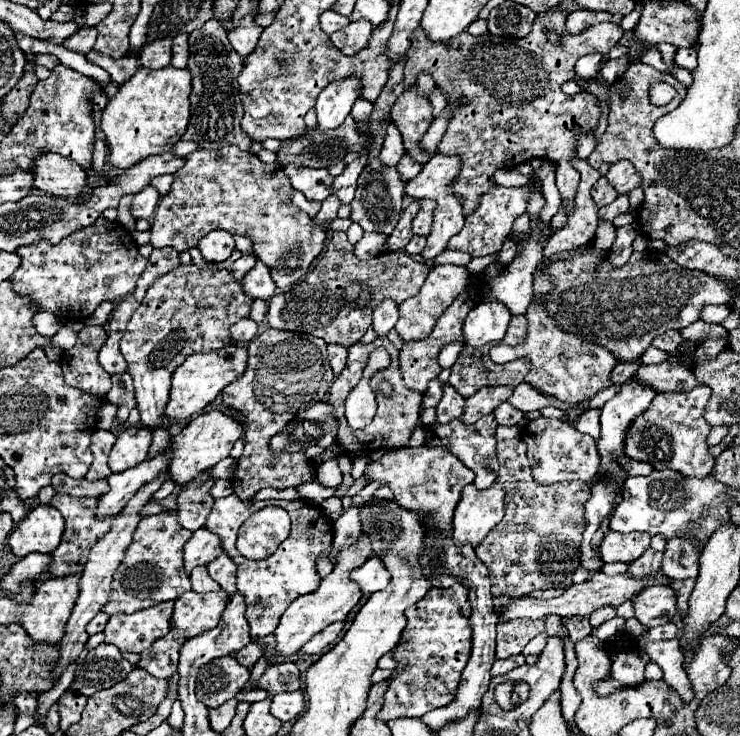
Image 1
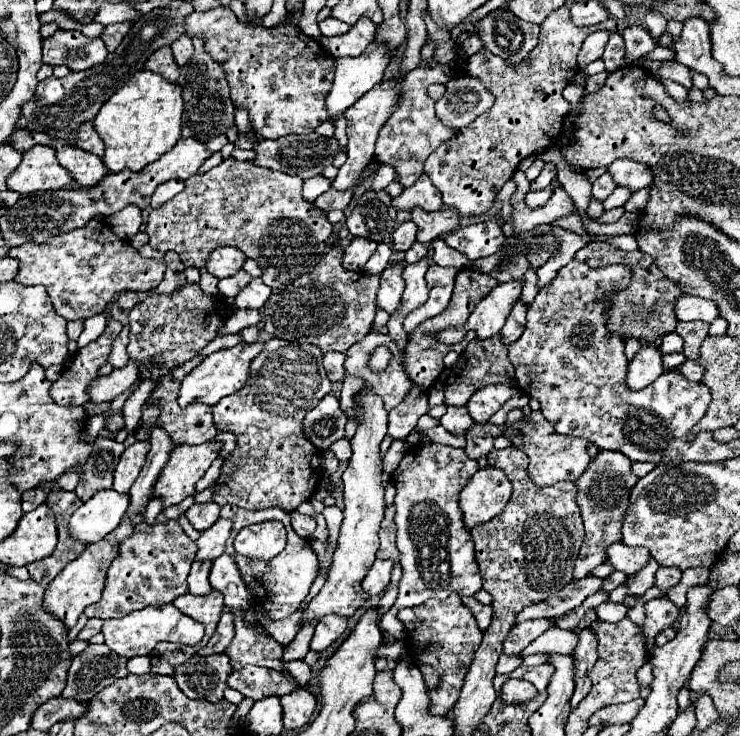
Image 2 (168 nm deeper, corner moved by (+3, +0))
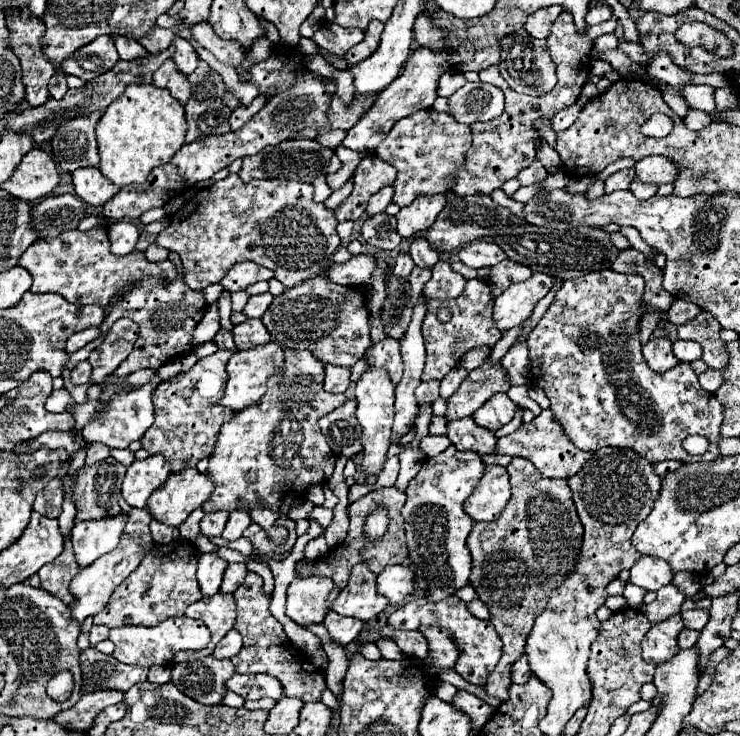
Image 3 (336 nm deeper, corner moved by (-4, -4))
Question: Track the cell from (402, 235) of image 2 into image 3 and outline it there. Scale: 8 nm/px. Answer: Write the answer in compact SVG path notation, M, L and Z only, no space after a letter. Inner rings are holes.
M413 237L411 239L409 255L415 261L415 265L419 265L419 267L433 267L439 261L437 251L429 245L429 241L425 237Z

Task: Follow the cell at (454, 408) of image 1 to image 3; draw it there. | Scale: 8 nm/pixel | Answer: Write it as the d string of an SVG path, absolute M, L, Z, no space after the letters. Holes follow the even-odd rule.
M465 417L465 419L455 419L447 423L449 433L447 437L451 439L451 443L461 449L461 451L475 451L479 455L483 453L493 453L495 449L495 433L489 429L479 427L473 417Z

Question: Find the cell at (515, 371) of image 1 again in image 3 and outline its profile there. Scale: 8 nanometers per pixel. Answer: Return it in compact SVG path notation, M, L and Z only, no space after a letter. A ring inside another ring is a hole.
M487 357L481 367L469 371L467 379L459 385L459 389L447 399L447 419L459 419L473 415L491 395L503 391L507 393L511 387L509 375L501 363L491 363Z

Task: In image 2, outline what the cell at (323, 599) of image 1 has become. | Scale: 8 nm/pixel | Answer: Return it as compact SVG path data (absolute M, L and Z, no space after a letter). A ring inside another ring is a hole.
M362 387L358 393L354 393L354 401L358 407L362 407L364 419L358 423L358 429L352 443L352 457L348 463L348 469L344 471L344 521L338 537L338 547L334 551L334 563L330 569L330 575L322 587L322 591L310 601L308 609L304 611L304 623L314 617L324 617L328 613L352 617L360 607L364 607L368 593L362 591L362 579L366 577L368 569L372 567L378 551L378 529L384 519L384 485L382 485L382 459L380 459L380 443L386 435L388 425L388 411L384 409L382 399L368 391L368 387Z

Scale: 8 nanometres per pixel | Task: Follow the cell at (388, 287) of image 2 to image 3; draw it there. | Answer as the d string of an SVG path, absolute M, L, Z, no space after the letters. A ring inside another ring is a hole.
M403 253L403 255L399 255L397 257L397 261L395 261L395 265L393 265L393 275L395 277L407 277L409 273L411 273L411 269L415 267L415 263L413 263L413 259L407 255L407 253Z

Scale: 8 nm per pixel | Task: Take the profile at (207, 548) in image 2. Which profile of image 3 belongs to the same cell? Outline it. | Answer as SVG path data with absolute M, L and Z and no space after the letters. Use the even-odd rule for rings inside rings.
M233 511L233 513L229 513L229 521L227 521L227 527L223 529L221 537L225 541L235 541L243 535L243 529L247 529L249 523L251 523L251 517L245 511Z

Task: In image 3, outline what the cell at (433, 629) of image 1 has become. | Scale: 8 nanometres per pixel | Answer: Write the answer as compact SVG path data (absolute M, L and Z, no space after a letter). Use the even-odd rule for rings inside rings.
M457 597L439 601L439 603L427 603L425 599L409 601L407 605L399 607L395 613L389 615L389 623L395 629L419 629L421 625L429 625L429 627L441 627L451 631L455 647L459 647L459 659L453 669L471 685L485 685L489 673L495 669L495 663L499 661L499 655L501 655L501 639L493 623L473 617L467 611L467 603Z

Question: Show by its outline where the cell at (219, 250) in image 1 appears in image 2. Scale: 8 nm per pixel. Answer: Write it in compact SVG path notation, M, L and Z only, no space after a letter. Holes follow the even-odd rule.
M218 247L208 257L206 269L216 279L224 279L224 277L236 275L236 271L240 271L244 267L244 261L246 261L246 255L240 249L236 249L236 247Z

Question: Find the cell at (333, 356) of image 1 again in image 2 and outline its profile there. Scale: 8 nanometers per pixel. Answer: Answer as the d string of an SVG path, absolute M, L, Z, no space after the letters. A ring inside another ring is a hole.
M336 351L324 353L322 363L324 363L326 375L330 381L342 381L344 379L344 359L346 359L344 353L336 353Z

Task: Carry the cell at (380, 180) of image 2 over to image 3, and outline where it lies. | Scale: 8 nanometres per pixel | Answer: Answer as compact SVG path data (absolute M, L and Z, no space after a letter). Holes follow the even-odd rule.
M387 185L379 193L375 193L371 197L371 201L369 201L369 207L367 207L369 217L375 215L375 213L379 213L379 211L385 211L385 207L391 203L391 199L393 199L393 185Z

